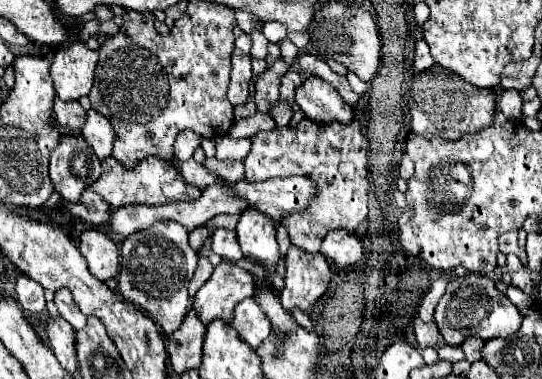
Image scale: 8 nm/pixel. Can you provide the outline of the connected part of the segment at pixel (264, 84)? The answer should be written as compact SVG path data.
M276 59L276 63L258 77L254 101L256 101L256 107L260 113L268 113L270 107L280 99L280 91L278 91L280 79L286 71L288 71L286 63L282 59Z

